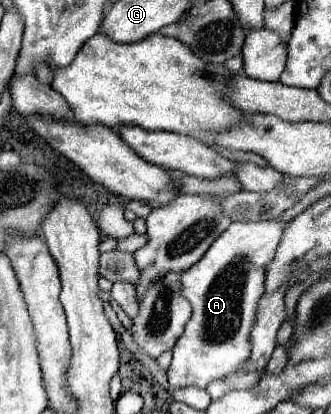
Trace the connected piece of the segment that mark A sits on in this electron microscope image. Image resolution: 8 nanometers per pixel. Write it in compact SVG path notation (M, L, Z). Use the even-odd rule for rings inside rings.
M258 221L258 223L232 223L204 253L204 257L186 269L180 277L180 293L192 303L192 317L178 343L174 345L168 383L172 387L200 387L206 389L214 379L238 371L250 359L250 331L256 323L258 299L264 295L264 267L276 253L276 245L284 231L284 223Z

